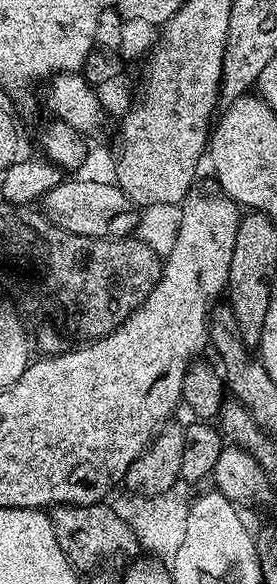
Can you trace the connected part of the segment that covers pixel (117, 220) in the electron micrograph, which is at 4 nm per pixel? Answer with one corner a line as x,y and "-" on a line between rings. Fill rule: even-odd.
61,180
58,187
44,193
42,212
45,219
74,235
127,237
135,234
140,219
137,206
120,190
119,185
108,181

